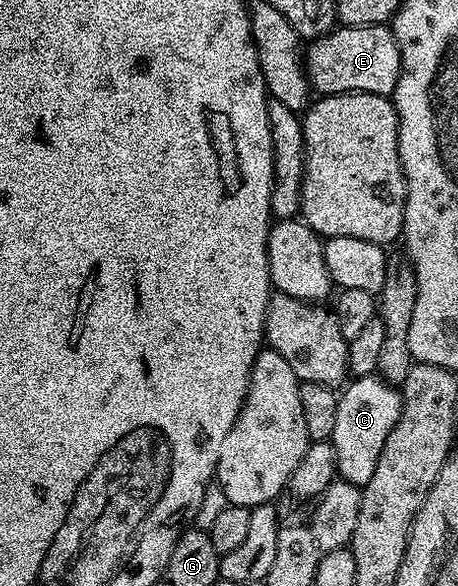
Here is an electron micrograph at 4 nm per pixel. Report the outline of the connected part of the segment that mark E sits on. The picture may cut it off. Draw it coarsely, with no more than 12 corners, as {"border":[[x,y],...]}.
{"border":[[387,24],[337,27],[309,45],[317,94],[391,98],[400,48]]}

